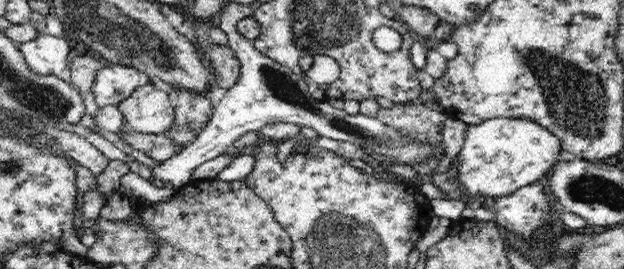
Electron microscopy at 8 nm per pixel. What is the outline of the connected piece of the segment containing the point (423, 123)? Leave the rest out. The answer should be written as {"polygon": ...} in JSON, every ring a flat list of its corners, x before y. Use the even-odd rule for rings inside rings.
{"polygon":[[405,102,405,105,395,105,393,109,381,109,377,111,377,119,385,126,392,127,396,133,400,134,405,141,414,142,416,145,427,145,429,153,423,159,417,161,408,161,405,166,411,167,417,176,429,176,433,171,438,170,438,163,442,161,446,154,446,144,443,143,443,121,448,118,447,112,443,107,434,102,428,102,427,105,413,105,413,102]]}

